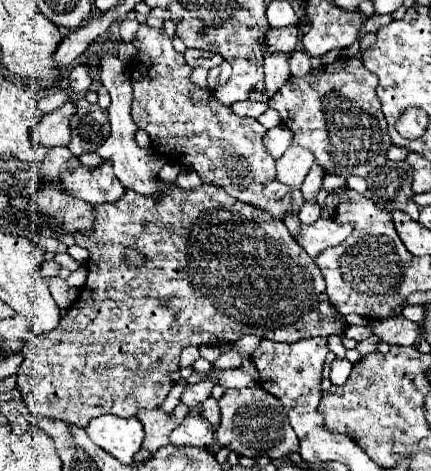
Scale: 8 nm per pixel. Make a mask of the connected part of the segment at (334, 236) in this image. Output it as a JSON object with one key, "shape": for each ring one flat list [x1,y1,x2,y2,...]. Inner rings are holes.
{"shape":[[317,219,313,225,301,225,295,241,309,253,311,259,315,259,329,245,343,243,351,231,353,231,353,225,349,223,339,225,333,219]]}

